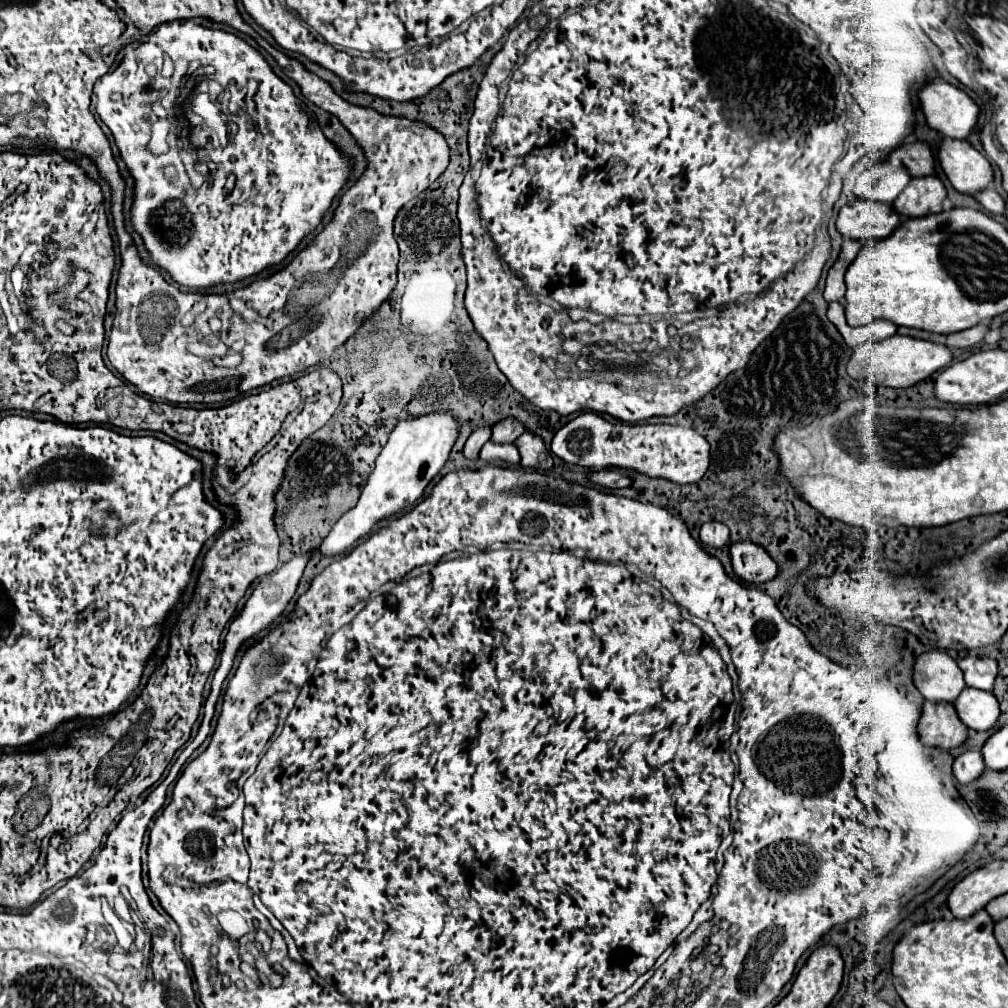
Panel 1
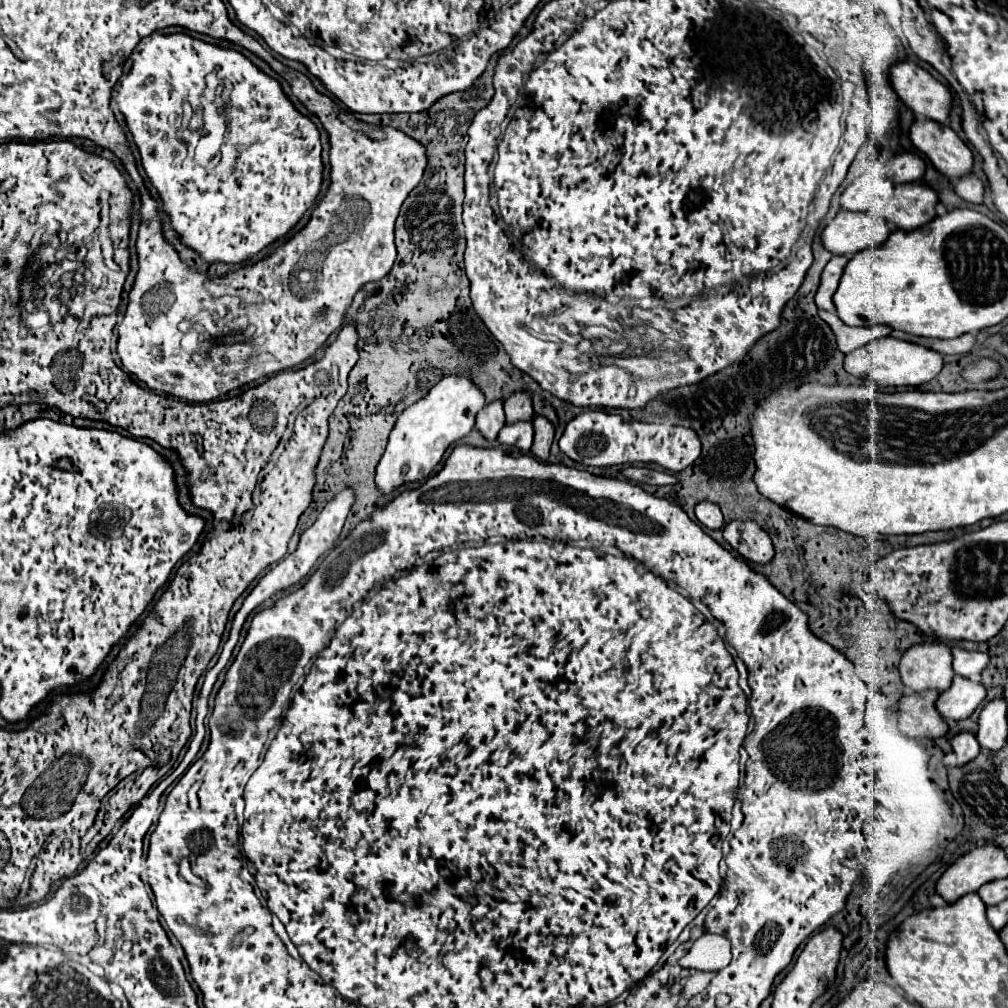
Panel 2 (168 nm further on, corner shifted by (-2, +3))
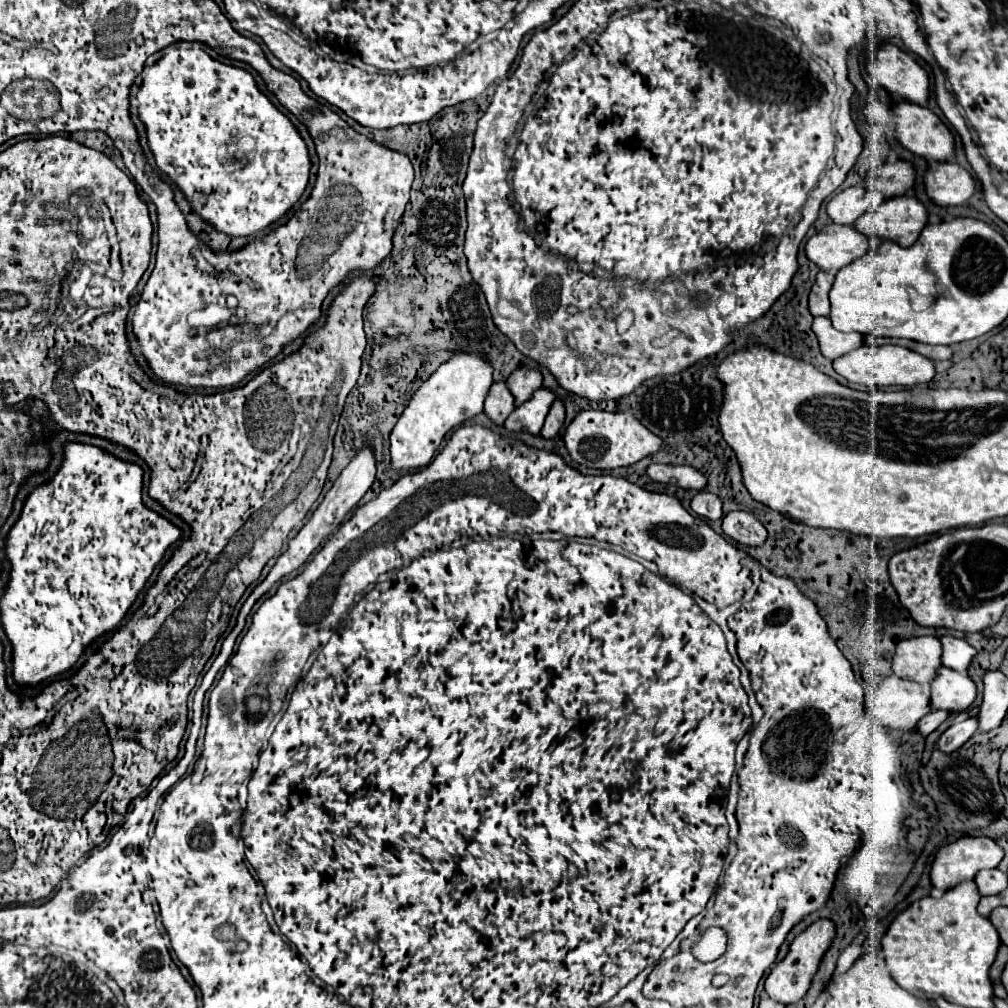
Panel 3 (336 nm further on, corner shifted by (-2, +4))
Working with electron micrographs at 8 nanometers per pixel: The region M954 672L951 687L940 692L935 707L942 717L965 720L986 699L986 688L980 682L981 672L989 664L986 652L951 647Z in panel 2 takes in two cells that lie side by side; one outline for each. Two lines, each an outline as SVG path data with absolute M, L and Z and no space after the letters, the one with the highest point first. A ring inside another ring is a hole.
M957 646L951 647L951 651L954 674L980 682L981 672L983 672L983 669L989 664L990 656L980 650L968 651L967 649L962 649L962 647Z
M954 674L951 687L940 692L935 707L942 717L953 721L965 720L986 699L986 688L981 682Z

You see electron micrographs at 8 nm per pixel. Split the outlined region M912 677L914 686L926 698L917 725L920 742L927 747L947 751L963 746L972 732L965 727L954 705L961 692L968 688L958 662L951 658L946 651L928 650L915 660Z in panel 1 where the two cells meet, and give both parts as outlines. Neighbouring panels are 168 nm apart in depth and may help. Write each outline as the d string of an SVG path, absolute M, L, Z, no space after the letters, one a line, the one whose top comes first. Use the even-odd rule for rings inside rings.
M939 649L928 650L920 654L914 663L913 683L926 701L934 703L954 704L961 692L967 689L964 674L958 666L958 662L951 658L946 651Z
M925 701L917 725L920 742L927 747L953 750L972 734L957 714L954 704Z

